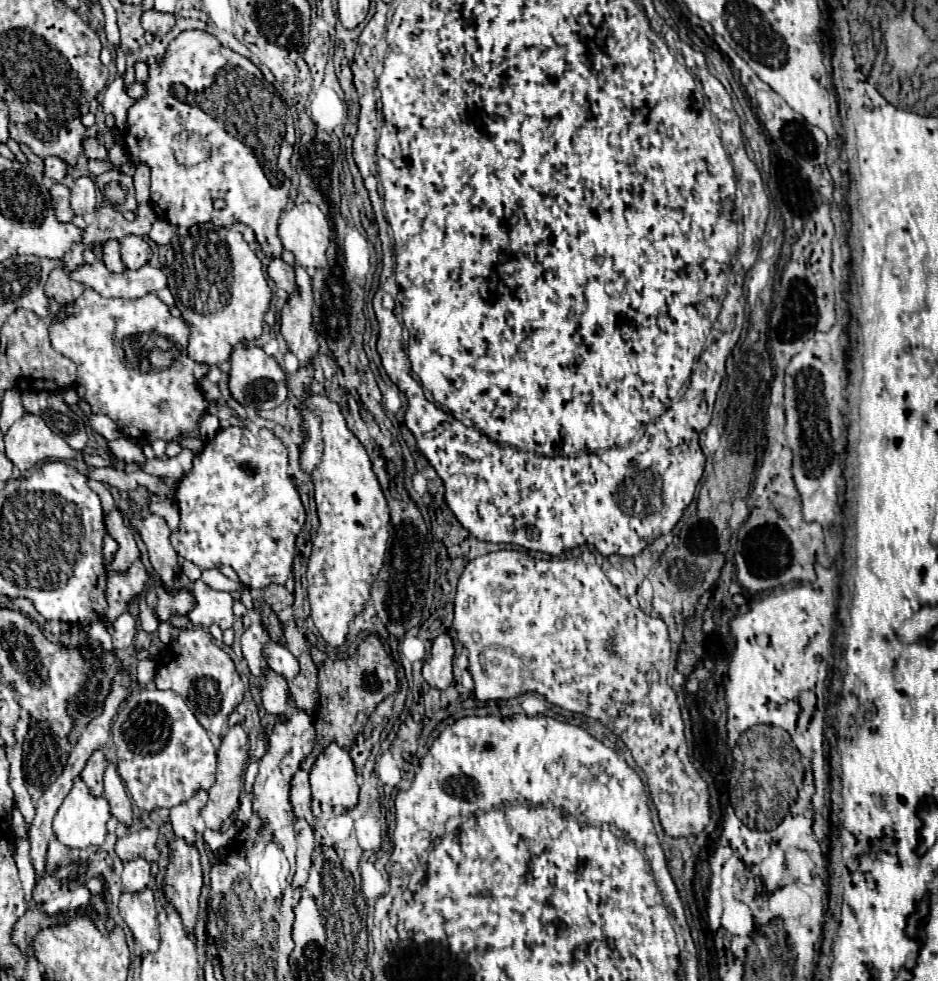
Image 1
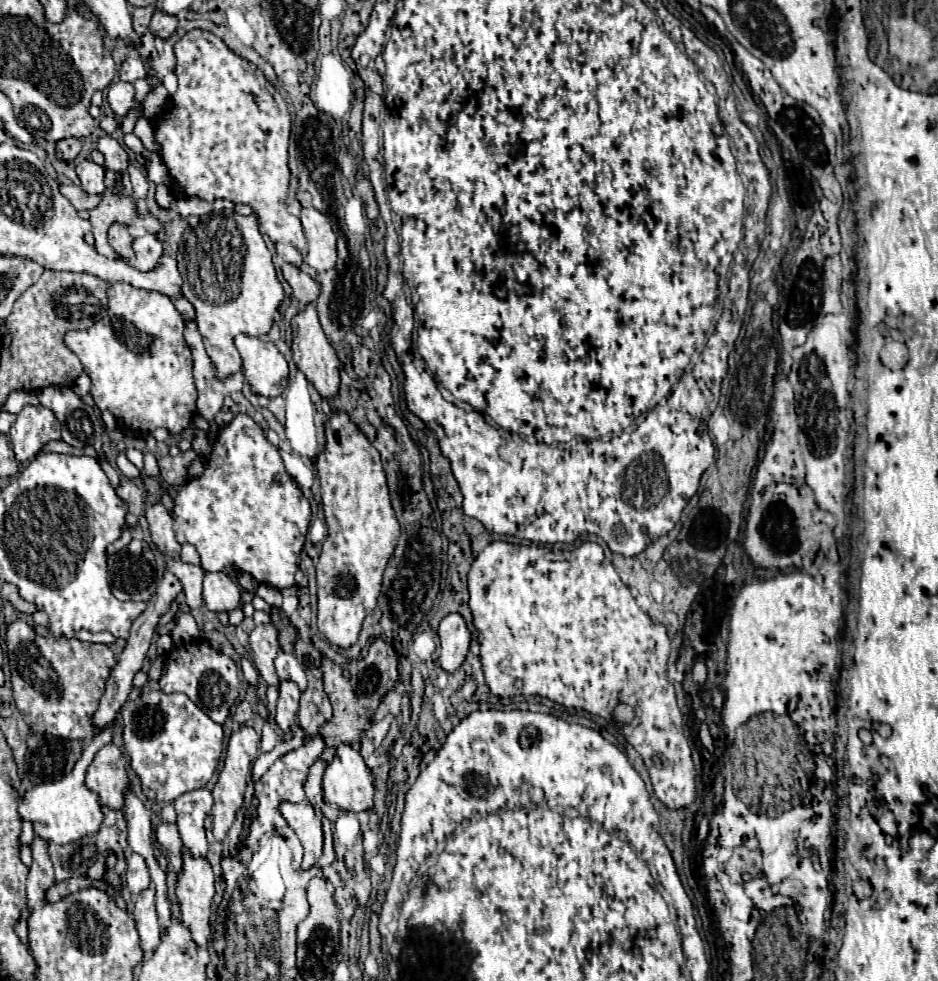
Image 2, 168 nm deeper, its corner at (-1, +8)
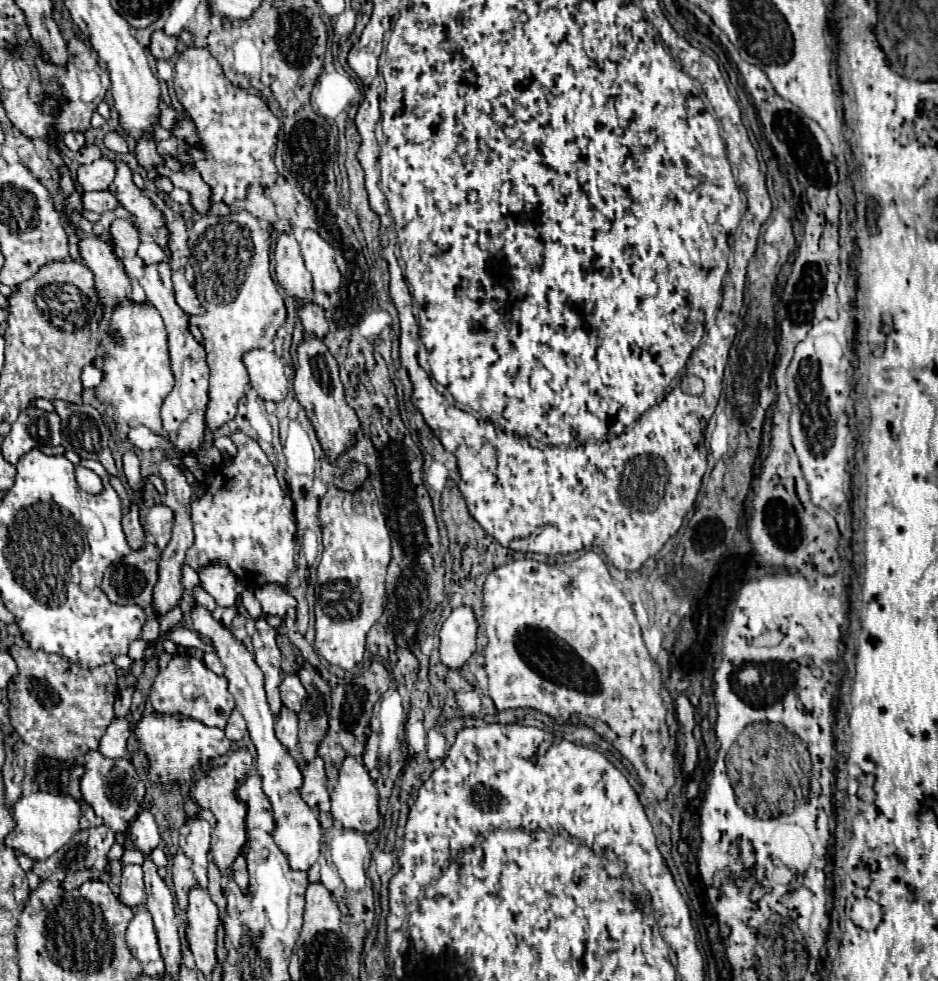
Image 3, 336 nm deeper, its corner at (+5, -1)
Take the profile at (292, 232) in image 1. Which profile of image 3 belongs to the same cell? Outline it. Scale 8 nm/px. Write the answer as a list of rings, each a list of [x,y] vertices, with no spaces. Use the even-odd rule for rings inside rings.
[[[306,230],[300,240],[300,250],[306,268],[314,278],[314,288],[324,294],[338,292],[342,276],[334,262],[334,248],[322,240],[318,232]]]

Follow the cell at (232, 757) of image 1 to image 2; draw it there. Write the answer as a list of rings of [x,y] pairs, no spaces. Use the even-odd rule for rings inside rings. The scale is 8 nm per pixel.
[[[240,725],[230,735],[228,749],[226,749],[226,759],[224,759],[224,769],[220,771],[218,783],[212,789],[212,795],[214,795],[214,807],[212,807],[212,813],[210,813],[212,815],[212,833],[220,841],[228,833],[228,829],[230,829],[234,817],[236,817],[236,811],[240,809],[240,805],[244,801],[244,791],[246,791],[248,775],[250,775],[250,765],[252,765],[252,759],[258,753],[258,739],[260,739],[258,733],[248,725]]]

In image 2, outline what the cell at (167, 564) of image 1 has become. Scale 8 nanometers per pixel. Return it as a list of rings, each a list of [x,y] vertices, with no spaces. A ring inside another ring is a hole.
[[[150,505],[146,509],[146,519],[148,519],[148,529],[152,535],[152,543],[160,553],[174,553],[180,551],[180,543],[174,539],[174,529],[172,529],[172,515],[170,511],[162,505]]]

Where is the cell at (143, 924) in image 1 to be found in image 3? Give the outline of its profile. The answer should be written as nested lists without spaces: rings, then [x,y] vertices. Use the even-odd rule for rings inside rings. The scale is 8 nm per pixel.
[[[146,910],[136,912],[136,916],[132,918],[132,922],[128,926],[126,942],[128,942],[130,952],[142,964],[156,964],[156,962],[162,960],[160,950],[158,950],[154,924],[152,924],[152,918],[150,918],[150,914]]]

